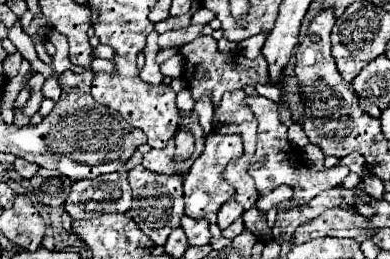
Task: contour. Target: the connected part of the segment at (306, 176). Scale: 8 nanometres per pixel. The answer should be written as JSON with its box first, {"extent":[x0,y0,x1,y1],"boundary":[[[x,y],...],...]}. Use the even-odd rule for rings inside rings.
{"extent":[247,96,349,206],"boundary":[[[249,96],[247,104],[251,104],[251,110],[255,112],[257,120],[259,120],[259,140],[257,140],[257,152],[249,164],[249,174],[255,178],[257,182],[257,190],[261,196],[273,192],[279,184],[289,184],[293,188],[293,198],[291,202],[295,206],[303,206],[309,204],[309,200],[313,200],[319,192],[329,190],[333,186],[339,186],[345,176],[349,174],[347,166],[335,166],[329,170],[313,170],[311,166],[305,164],[303,160],[303,152],[299,148],[295,148],[289,138],[287,138],[287,126],[279,122],[279,112],[277,112],[277,104],[263,98],[263,96]]]}

